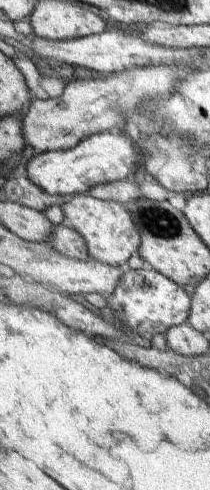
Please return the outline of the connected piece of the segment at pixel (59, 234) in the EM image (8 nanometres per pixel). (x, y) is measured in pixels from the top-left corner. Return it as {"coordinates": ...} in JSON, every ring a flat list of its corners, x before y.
{"coordinates":[[64,222,54,226,51,241,47,241,47,243,52,245,54,251,58,251,58,253,62,253,62,255,66,255,70,259,87,261,92,258,92,255,88,253,84,237]]}

